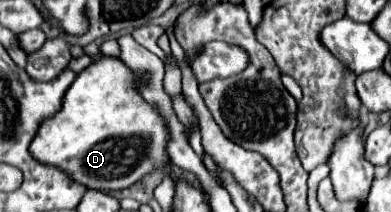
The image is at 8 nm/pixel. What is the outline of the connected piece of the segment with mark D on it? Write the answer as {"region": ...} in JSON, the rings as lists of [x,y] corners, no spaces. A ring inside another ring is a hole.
{"region":[[[102,57],[86,67],[70,85],[64,97],[64,109],[54,117],[44,121],[36,139],[30,145],[30,153],[44,163],[60,165],[64,171],[72,173],[74,181],[80,181],[88,189],[124,189],[140,181],[154,169],[164,169],[170,165],[168,157],[168,123],[156,105],[150,105],[140,93],[140,77],[124,63],[120,57]]]}

